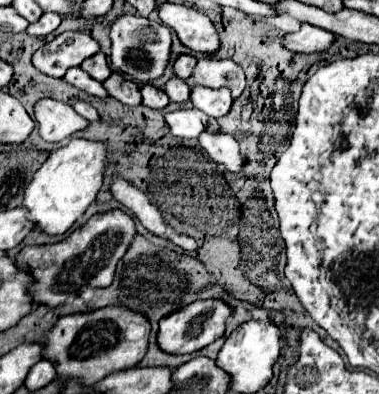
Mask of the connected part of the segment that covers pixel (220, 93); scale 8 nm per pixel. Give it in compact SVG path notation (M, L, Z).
M197 85L191 91L191 103L199 111L207 113L209 117L219 119L219 117L223 117L223 115L229 113L233 99L231 99L229 89L225 89L225 87L221 87L221 89L207 89L207 87L199 87Z

